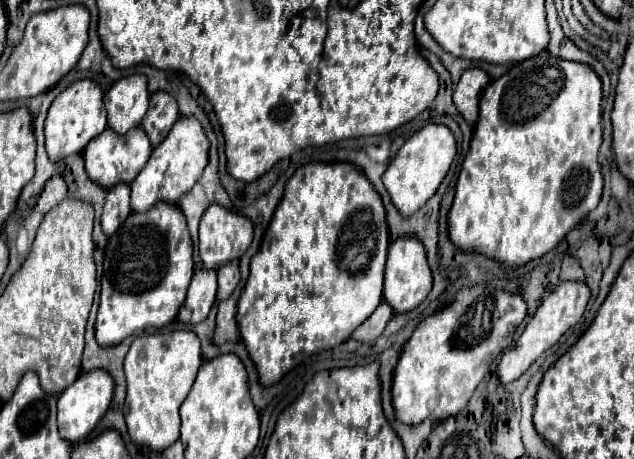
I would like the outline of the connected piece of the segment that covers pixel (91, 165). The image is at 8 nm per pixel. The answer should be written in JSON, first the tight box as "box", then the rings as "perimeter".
{"box":[83,128,151,188],"perimeter":[[[107,128],[97,138],[93,138],[87,144],[87,148],[83,150],[85,170],[87,170],[89,178],[103,188],[111,188],[121,182],[131,184],[135,180],[135,176],[141,172],[141,168],[147,164],[149,156],[151,156],[151,144],[149,144],[147,134],[141,128],[133,128],[123,136],[119,136]]]}

